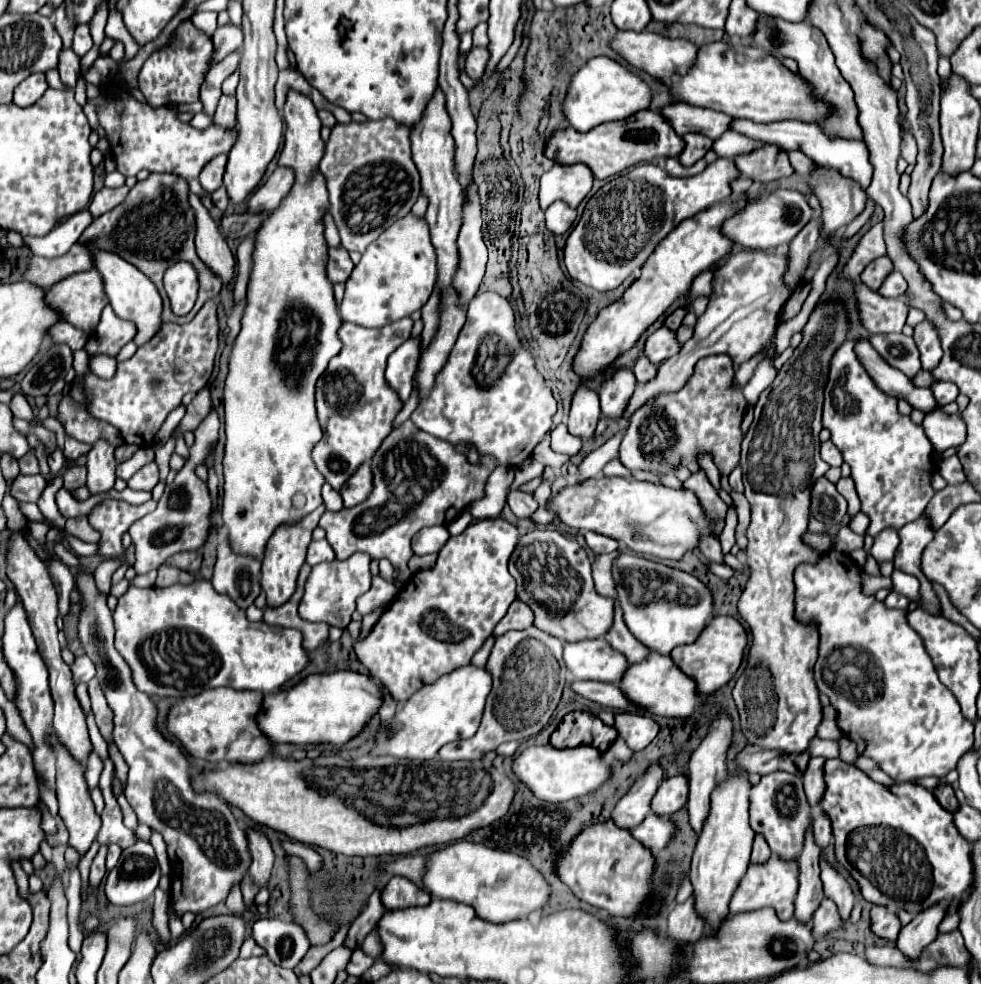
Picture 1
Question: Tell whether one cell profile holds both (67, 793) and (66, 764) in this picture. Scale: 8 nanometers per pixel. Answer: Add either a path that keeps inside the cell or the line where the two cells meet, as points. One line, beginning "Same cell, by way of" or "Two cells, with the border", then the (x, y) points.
Same cell, by way of (71, 779)

